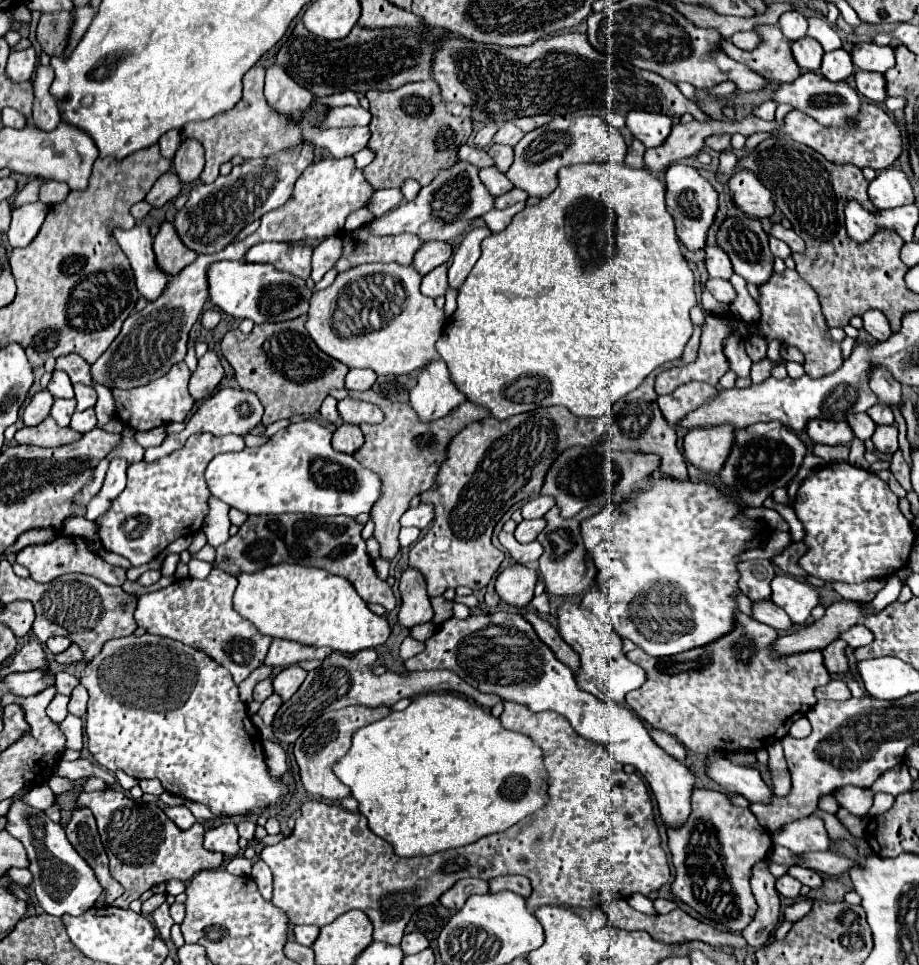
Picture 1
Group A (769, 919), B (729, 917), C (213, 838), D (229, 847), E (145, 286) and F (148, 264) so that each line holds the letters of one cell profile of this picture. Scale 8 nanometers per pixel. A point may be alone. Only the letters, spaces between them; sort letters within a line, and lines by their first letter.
A
B
C D
E F

